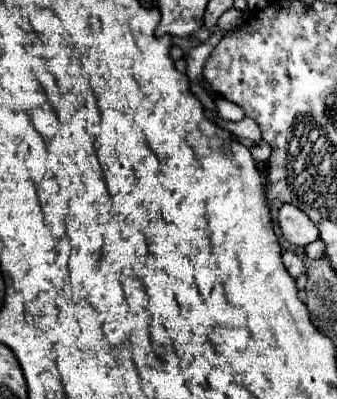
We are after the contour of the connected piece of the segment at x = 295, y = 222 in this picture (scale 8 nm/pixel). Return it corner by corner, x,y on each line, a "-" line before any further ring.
283,205
277,213
277,225
283,237
299,247
305,247
319,239
319,231
315,223
305,215
305,211
297,209
295,205

